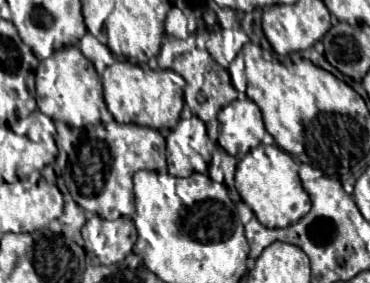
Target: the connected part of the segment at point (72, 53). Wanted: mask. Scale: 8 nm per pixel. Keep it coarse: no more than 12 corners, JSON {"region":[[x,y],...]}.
{"region":[[76,45],[36,69],[36,110],[68,127],[100,121],[102,81]]}

